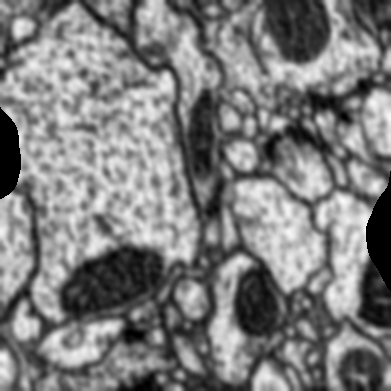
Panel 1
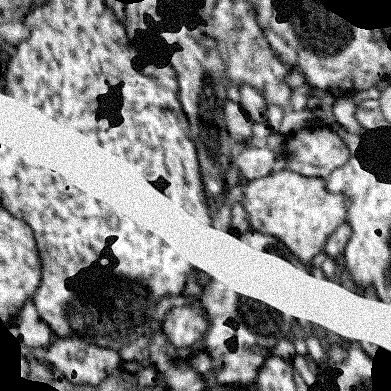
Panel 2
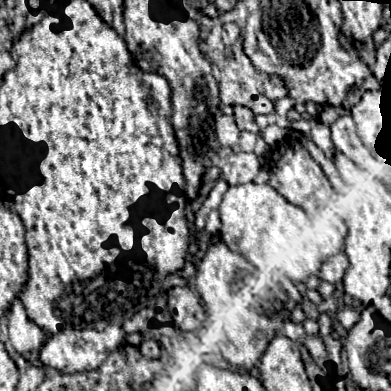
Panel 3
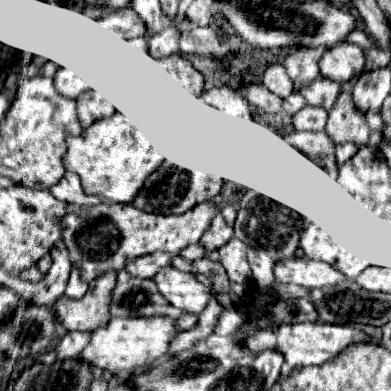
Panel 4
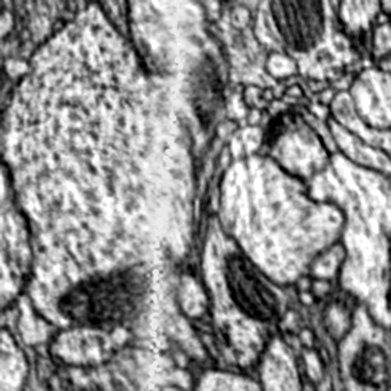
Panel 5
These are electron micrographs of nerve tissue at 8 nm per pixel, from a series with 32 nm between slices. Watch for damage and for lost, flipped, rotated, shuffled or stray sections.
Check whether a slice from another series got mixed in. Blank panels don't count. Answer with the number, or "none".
4

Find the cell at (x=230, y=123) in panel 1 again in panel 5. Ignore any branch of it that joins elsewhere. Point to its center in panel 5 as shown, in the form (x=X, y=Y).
(x=238, y=111)

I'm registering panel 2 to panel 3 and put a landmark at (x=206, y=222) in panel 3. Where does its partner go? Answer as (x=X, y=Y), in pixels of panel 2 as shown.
(x=231, y=213)

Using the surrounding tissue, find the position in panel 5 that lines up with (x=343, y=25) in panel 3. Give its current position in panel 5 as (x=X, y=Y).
(x=342, y=11)

